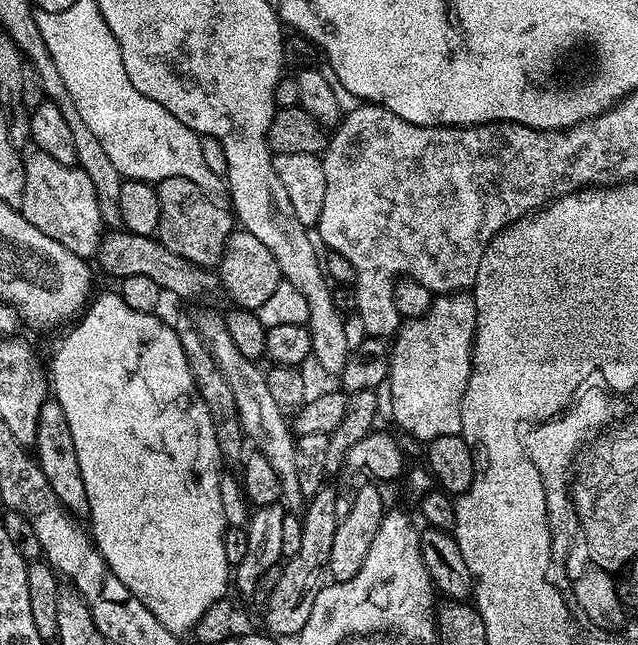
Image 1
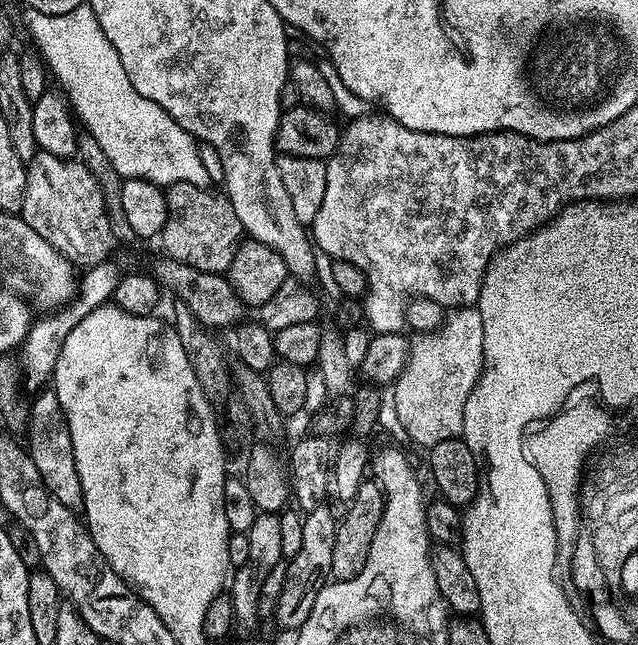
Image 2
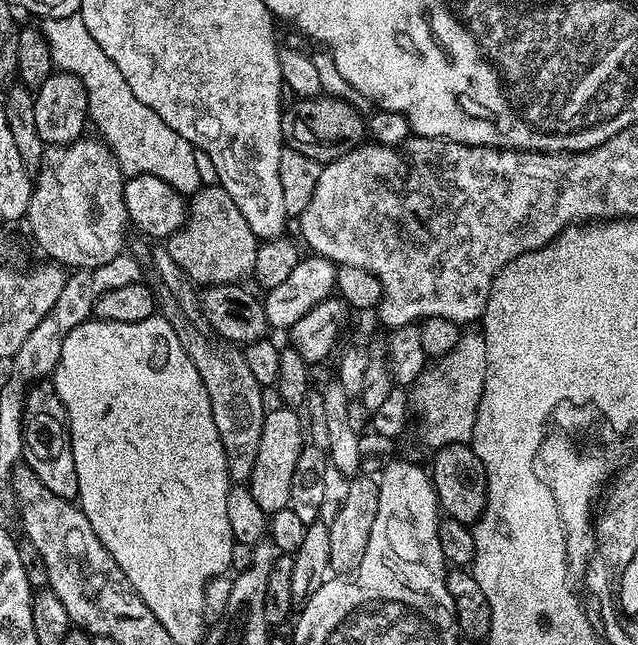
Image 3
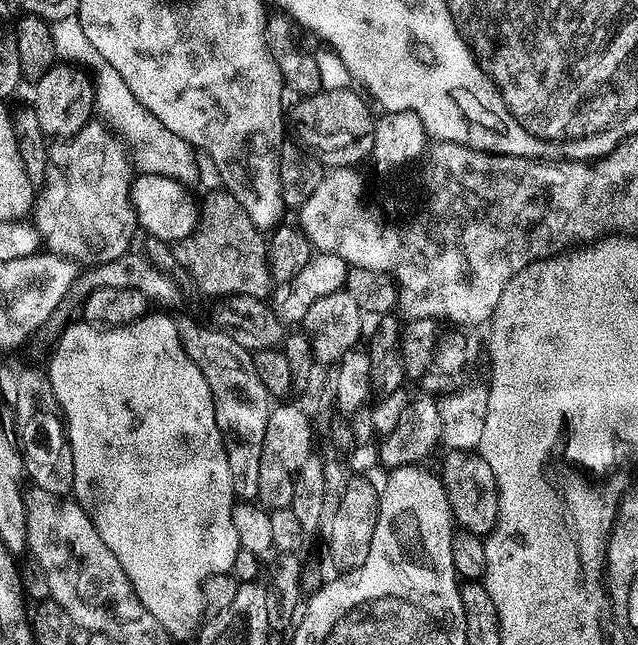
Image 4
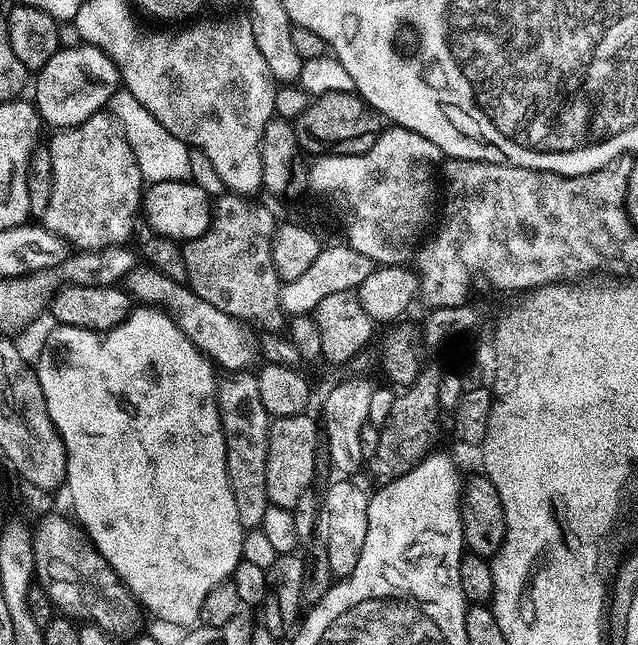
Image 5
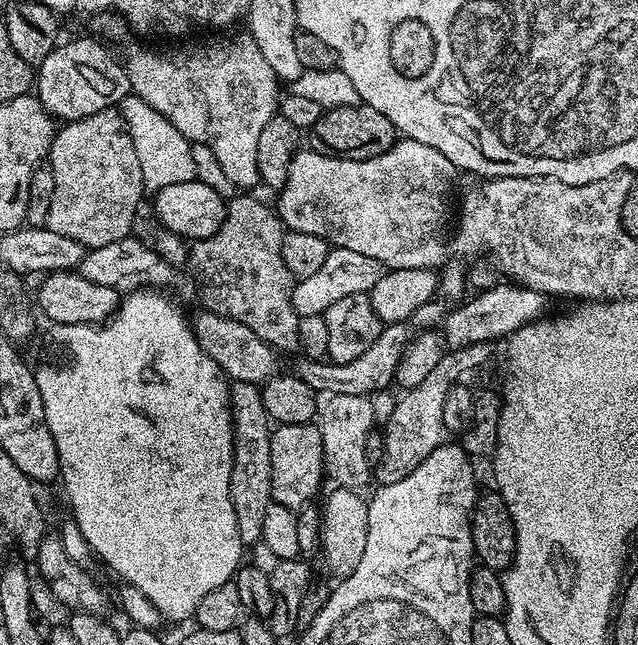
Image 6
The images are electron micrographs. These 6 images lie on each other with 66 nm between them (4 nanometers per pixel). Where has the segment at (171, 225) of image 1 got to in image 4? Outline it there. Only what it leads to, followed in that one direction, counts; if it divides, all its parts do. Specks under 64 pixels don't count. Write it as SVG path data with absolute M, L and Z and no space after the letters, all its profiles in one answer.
M227 190L205 191L203 196L199 201L200 220L196 223L196 229L193 230L186 238L175 241L174 244L177 260L185 267L186 271L189 272L189 277L194 282L195 290L197 289L200 292L205 292L208 296L225 296L225 298L231 298L233 296L267 297L274 287L274 281L272 278L272 270L268 267L268 246L266 243L265 233L258 226L254 226L254 222L250 222L250 214L246 214L246 210L242 210L242 206L238 202L238 198L234 198L234 194L232 192Z

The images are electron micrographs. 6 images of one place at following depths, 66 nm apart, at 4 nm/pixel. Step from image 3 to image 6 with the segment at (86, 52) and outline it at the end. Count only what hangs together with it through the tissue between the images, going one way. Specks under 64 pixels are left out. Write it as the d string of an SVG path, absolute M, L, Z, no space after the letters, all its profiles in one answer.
M134 94L125 96L118 105L118 111L128 128L130 138L134 142L134 154L138 154L138 166L142 170L143 187L145 189L155 190L162 186L175 186L177 182L190 182L200 179L225 200L232 199L235 196L236 187L226 178L226 174L223 173L218 160L214 158L213 152L205 144L191 144L166 117L158 114L158 110L154 110L142 98L138 98Z

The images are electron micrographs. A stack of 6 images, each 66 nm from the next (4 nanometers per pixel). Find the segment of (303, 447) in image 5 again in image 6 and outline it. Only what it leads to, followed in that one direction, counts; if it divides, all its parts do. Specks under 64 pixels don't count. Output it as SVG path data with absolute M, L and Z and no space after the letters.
M315 423L276 424L271 429L270 444L270 486L275 503L293 510L311 505L316 499L320 483L325 483L324 451L322 434Z

